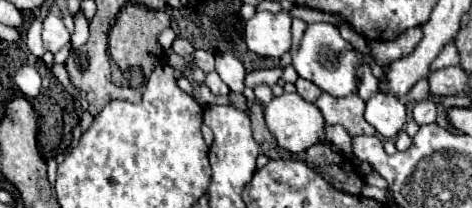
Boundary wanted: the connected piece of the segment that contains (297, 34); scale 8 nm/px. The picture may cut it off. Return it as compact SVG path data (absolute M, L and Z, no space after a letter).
M301 19L293 21L293 45L291 45L291 53L299 47L299 43L303 39L303 33L305 33L305 27L307 27L305 21L301 21Z

